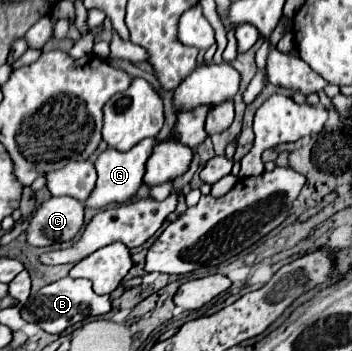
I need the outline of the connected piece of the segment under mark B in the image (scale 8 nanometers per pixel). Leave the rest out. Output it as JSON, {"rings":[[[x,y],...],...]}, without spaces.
{"rings":[[[61,278],[49,286],[43,286],[25,306],[23,318],[29,322],[37,322],[49,334],[61,334],[65,328],[83,322],[93,316],[103,316],[111,310],[111,298],[99,296],[93,292],[89,280],[75,280],[75,278]]]}

